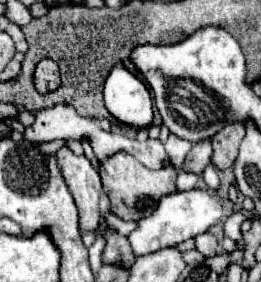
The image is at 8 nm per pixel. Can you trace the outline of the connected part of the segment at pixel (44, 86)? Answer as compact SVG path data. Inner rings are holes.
M49 58L41 60L37 64L37 70L35 70L35 82L37 82L37 90L39 92L53 92L61 84L59 66Z

